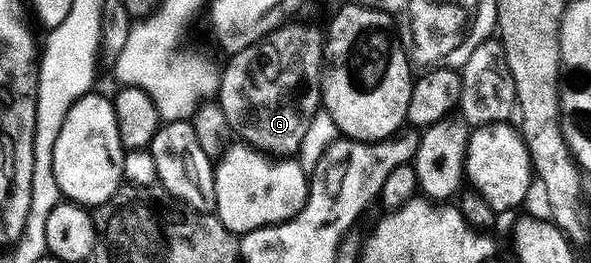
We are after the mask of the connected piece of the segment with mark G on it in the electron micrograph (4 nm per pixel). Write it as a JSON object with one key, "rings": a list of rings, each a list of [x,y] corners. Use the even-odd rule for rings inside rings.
{"rings":[[[300,20],[278,26],[252,46],[230,55],[227,67],[219,75],[217,105],[225,112],[229,128],[236,139],[275,160],[287,160],[298,155],[310,121],[321,110],[321,75],[325,34],[315,26],[305,26]]]}

